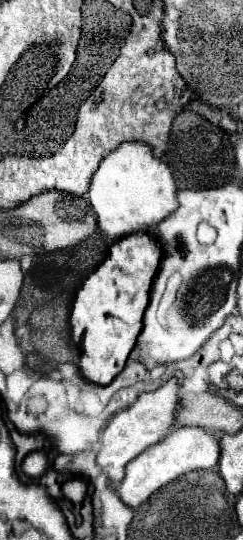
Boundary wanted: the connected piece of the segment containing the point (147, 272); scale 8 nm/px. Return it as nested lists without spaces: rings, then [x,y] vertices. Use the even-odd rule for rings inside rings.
[[[133,233],[111,245],[107,259],[83,279],[71,303],[71,337],[79,349],[79,375],[95,385],[107,385],[123,369],[149,305],[149,289],[163,257],[161,245],[149,233]]]

